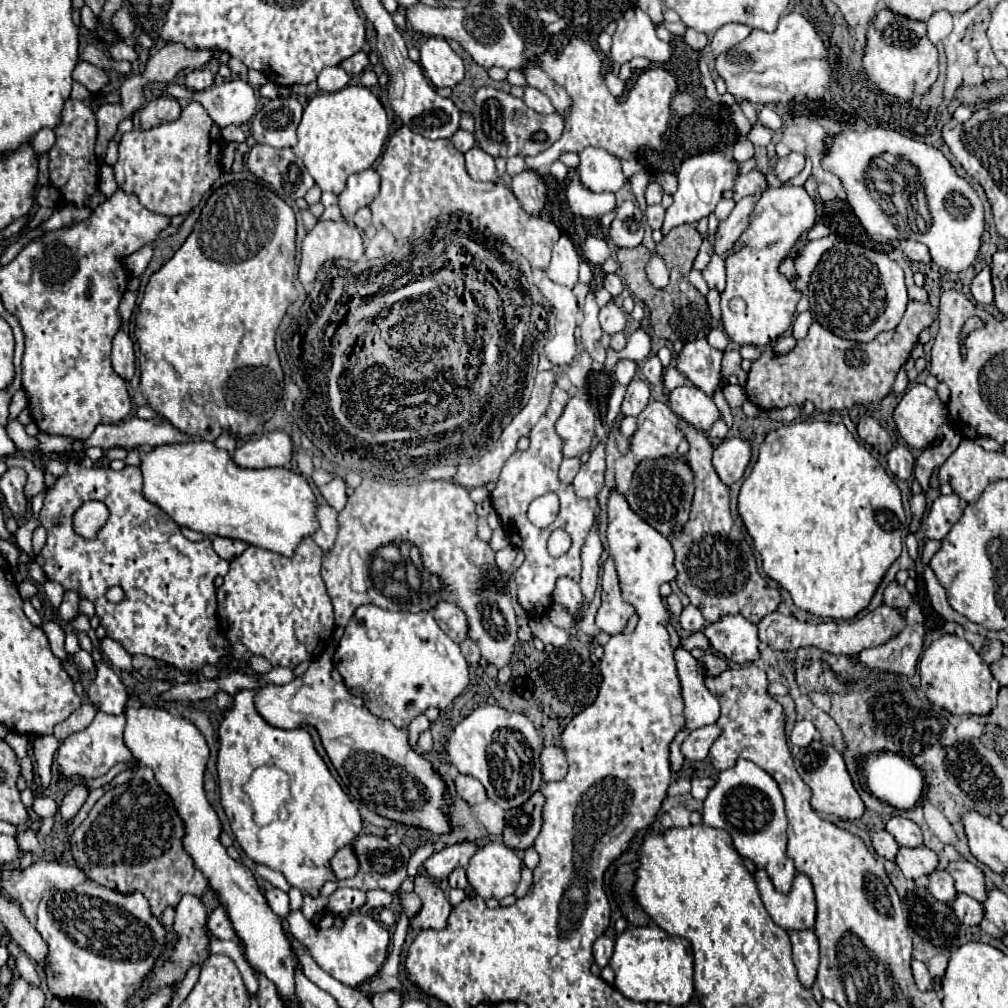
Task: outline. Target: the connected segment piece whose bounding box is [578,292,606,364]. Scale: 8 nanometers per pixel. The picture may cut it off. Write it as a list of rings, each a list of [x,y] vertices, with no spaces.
[[[588,292],[588,296],[586,296],[586,304],[584,304],[584,310],[582,310],[578,326],[582,330],[582,338],[580,340],[582,340],[584,348],[588,350],[588,354],[598,364],[604,364],[606,362],[606,350],[600,344],[602,330],[600,330],[600,322],[598,322],[598,304],[596,304],[594,292]]]

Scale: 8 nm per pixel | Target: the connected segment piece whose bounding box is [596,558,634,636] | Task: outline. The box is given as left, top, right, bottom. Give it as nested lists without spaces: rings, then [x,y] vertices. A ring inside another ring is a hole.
[[[608,558],[602,566],[602,604],[596,614],[596,626],[602,632],[612,636],[626,626],[632,614],[634,614],[634,608],[622,598],[616,566],[612,558]]]

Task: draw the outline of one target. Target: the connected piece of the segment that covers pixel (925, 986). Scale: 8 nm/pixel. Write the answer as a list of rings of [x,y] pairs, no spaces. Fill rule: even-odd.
[[[912,960],[912,974],[914,974],[914,980],[916,980],[916,986],[918,990],[930,990],[932,988],[932,976],[926,968],[924,962],[918,962],[918,960]]]

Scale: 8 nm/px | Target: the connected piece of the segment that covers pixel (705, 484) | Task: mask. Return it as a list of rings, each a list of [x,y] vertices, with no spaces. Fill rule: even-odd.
[[[684,426],[682,432],[690,442],[690,456],[686,456],[686,462],[694,472],[696,492],[692,498],[690,520],[686,522],[682,536],[670,538],[676,552],[676,584],[690,602],[700,608],[708,622],[718,622],[718,618],[728,614],[742,614],[752,624],[758,624],[764,616],[776,612],[780,604],[780,590],[766,588],[768,582],[758,574],[756,558],[752,556],[754,552],[744,540],[744,532],[732,520],[730,490],[718,478],[710,462],[712,444],[692,426]]]

